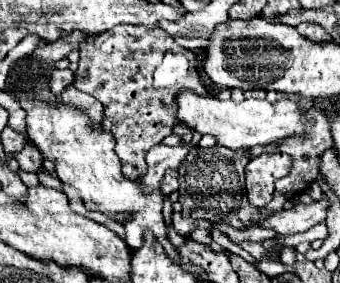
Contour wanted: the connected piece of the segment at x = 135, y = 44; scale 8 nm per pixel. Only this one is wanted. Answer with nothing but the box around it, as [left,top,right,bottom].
[74,25,212,179]

